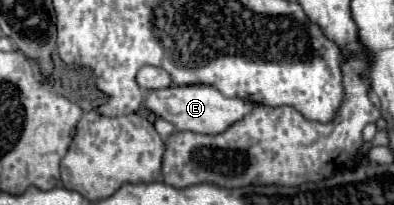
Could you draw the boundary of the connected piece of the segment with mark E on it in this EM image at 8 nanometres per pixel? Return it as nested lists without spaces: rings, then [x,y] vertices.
[[[171,85],[167,89],[149,91],[145,97],[145,105],[157,117],[171,121],[179,131],[193,131],[205,135],[223,133],[225,129],[229,129],[229,125],[241,121],[255,107],[255,103],[245,99],[229,99],[219,89],[213,89],[211,85],[185,85],[185,87]]]

